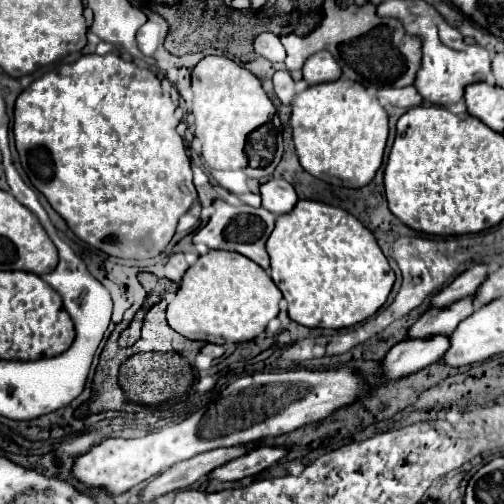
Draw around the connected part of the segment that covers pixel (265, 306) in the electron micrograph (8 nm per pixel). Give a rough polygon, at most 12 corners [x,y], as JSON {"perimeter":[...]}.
{"perimeter":[[238,252],[182,278],[168,324],[190,340],[248,342],[282,292]]}

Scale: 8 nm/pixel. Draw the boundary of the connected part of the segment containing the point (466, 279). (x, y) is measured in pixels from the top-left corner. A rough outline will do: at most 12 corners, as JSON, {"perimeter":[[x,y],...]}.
{"perimeter":[[476,264],[432,296],[430,308],[446,306],[474,294],[488,274]]}

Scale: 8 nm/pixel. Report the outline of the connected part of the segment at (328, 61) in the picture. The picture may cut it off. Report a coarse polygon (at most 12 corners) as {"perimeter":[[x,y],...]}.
{"perimeter":[[330,52],[312,54],[302,78],[312,86],[340,78]]}

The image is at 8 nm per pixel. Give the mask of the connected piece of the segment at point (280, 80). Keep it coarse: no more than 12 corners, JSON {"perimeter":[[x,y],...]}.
{"perimeter":[[290,72],[274,74],[274,92],[282,104],[296,96]]}

